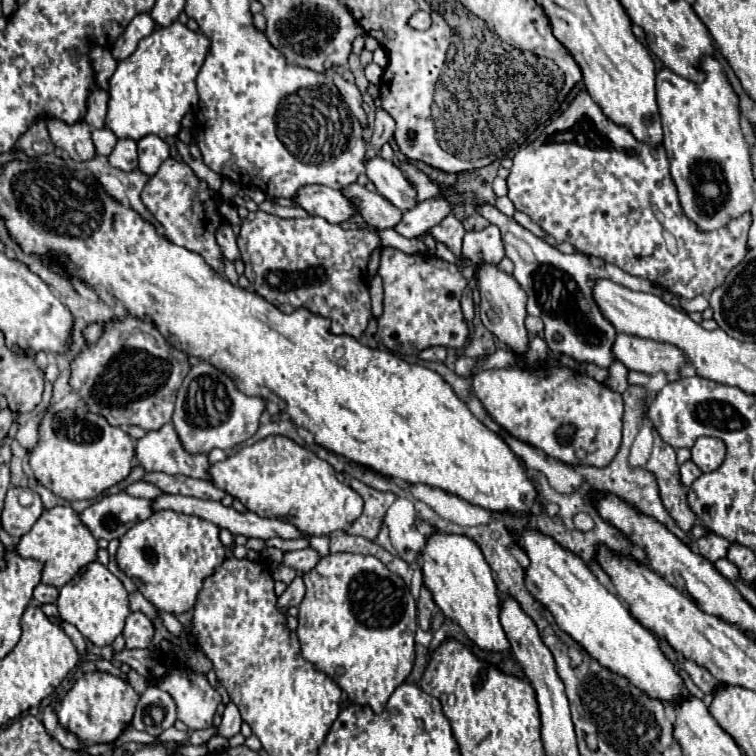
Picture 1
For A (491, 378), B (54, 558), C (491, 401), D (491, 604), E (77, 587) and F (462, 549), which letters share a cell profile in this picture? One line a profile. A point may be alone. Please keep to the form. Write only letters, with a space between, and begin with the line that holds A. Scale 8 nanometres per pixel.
A C
B
D F
E

